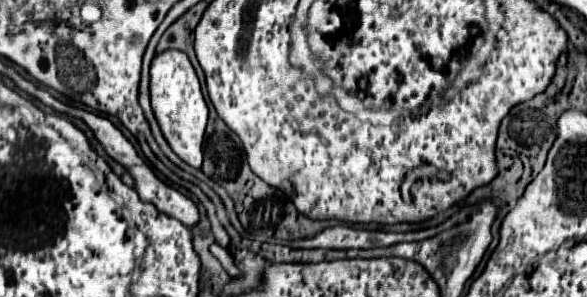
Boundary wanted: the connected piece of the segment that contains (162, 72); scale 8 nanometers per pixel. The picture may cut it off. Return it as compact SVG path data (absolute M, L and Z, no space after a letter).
M170 49L158 53L150 67L150 95L152 109L160 123L160 129L170 143L172 151L190 163L192 167L201 167L203 163L204 129L208 121L208 105L202 95L198 75L186 57L186 53Z

